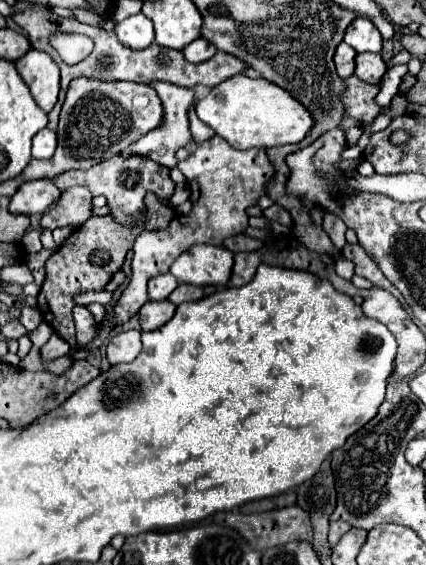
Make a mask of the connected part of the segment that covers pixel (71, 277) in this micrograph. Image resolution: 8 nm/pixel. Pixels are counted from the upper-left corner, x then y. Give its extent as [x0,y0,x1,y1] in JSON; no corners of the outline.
[37,194,175,348]

